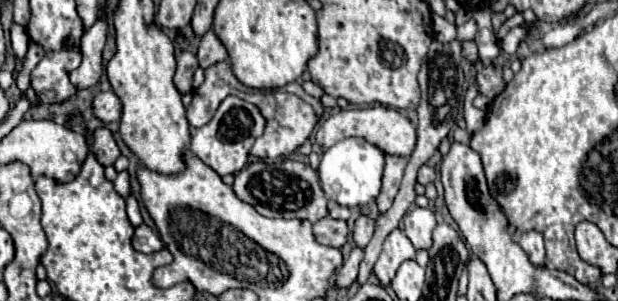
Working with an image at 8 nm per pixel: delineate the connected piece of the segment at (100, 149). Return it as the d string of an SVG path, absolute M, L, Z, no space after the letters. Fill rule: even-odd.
M98 129L94 133L94 143L92 143L92 153L94 157L98 159L98 163L102 167L108 167L108 165L114 165L114 161L120 157L120 151L118 151L118 145L112 137L112 133L108 129Z

